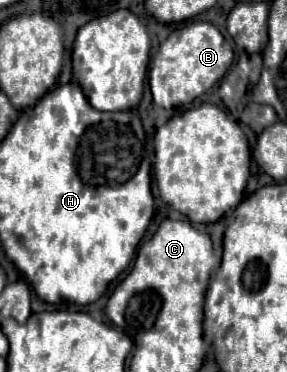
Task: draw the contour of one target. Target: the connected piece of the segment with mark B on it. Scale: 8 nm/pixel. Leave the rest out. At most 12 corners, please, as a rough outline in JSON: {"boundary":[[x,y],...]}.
{"boundary":[[206,21],[170,33],[150,63],[154,103],[192,103],[233,63]]}

